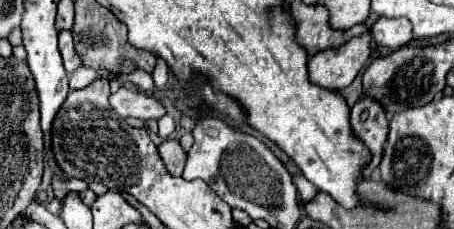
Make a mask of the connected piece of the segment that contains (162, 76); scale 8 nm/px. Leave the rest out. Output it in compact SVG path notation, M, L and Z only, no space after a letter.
M157 57L156 67L151 74L155 87L163 88L166 85L169 78L169 72L170 69L168 69L166 62L162 58Z

